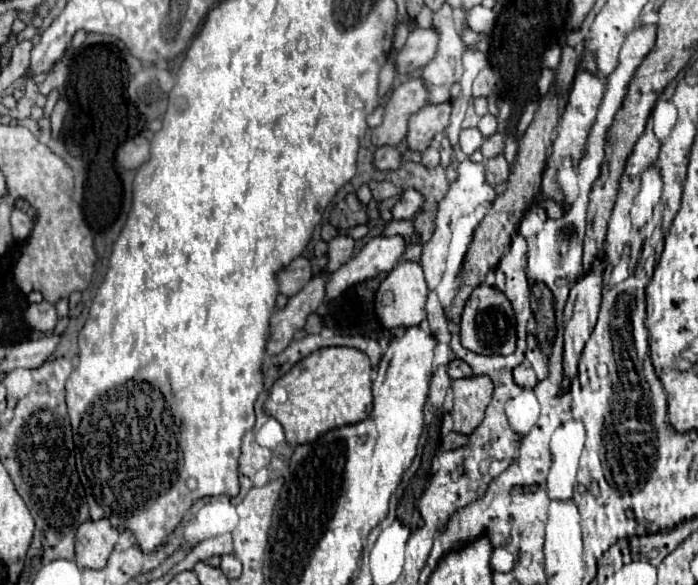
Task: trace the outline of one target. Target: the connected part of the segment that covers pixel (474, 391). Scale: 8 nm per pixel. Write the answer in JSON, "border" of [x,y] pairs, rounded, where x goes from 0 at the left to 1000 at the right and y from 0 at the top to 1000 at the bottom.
{"border":[[[678,641],[669,648],[652,648],[649,668],[652,668],[652,692],[646,699],[649,737],[672,744],[692,720],[695,696],[701,692],[706,675],[706,655],[698,641]]]}

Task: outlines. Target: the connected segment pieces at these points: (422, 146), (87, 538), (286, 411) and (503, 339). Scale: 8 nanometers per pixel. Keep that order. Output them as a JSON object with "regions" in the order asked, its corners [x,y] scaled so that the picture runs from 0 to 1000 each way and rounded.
{"regions":[[[[629,176],[629,179],[609,179],[586,203],[586,224],[583,224],[583,251],[592,258],[606,262],[626,227],[635,227],[643,214],[646,197],[646,176]]],[[[145,884],[142,891],[125,887],[110,904],[110,925],[107,925],[107,959],[113,969],[130,969],[145,973],[150,969],[165,928],[168,928],[168,904],[153,891],[153,884]]],[[[457,597],[428,617],[428,624],[417,631],[417,638],[408,638],[391,656],[380,685],[380,706],[394,713],[405,726],[408,750],[417,764],[446,757],[460,740],[480,730],[514,723],[532,706],[532,634],[534,631],[529,610],[514,597]]],[[[686,487],[678,494],[675,508],[666,518],[660,549],[658,549],[658,573],[660,573],[660,590],[672,600],[692,603],[692,607],[729,607],[738,600],[738,538],[732,528],[729,511],[709,491],[701,487]]]]}

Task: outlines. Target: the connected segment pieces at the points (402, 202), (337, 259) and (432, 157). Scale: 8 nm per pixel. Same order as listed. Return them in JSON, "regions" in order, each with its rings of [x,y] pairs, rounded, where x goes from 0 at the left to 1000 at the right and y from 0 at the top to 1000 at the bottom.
{"regions":[[[[580,323],[574,330],[574,340],[560,357],[563,374],[569,374],[569,378],[572,374],[589,374],[600,361],[603,350],[606,350],[606,333],[597,330],[595,323]]],[[[477,405],[471,412],[471,429],[468,429],[468,453],[460,460],[463,467],[477,467],[483,463],[491,450],[497,450],[506,439],[506,419],[509,412],[503,405]]],[[[615,251],[606,268],[603,268],[603,282],[609,282],[612,289],[620,289],[629,282],[629,258],[623,251]]]]}

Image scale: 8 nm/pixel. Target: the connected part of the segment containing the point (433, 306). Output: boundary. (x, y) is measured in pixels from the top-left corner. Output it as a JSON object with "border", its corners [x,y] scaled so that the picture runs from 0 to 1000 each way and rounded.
{"border":[[[613,497],[609,525],[612,545],[603,552],[603,559],[617,569],[629,586],[643,588],[646,569],[640,561],[639,540],[623,497]]]}

